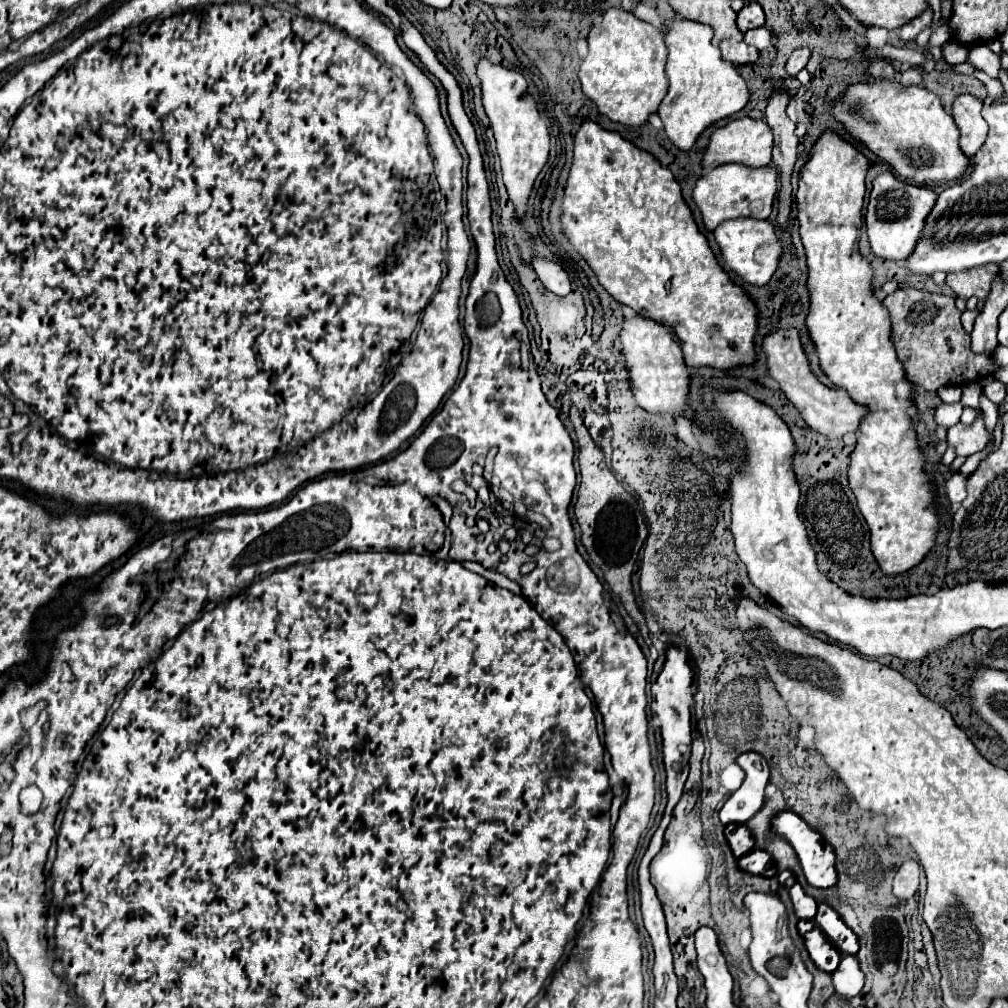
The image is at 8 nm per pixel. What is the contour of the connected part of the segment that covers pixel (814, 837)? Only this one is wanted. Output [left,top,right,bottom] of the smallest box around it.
[772,812,838,888]

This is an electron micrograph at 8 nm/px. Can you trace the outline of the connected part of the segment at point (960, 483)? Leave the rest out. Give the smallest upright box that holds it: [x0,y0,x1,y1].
[946,472,968,504]

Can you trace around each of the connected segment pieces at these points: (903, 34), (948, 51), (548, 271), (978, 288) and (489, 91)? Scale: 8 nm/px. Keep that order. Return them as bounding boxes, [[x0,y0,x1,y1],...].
[[900,8,932,42],[942,40,970,64],[532,254,570,296],[946,264,998,302],[476,58,550,222]]

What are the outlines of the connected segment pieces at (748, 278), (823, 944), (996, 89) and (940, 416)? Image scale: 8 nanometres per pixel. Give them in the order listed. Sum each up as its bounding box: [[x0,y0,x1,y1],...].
[[714,218,782,286],[798,920,842,972],[975,69,1005,99],[935,402,964,428]]

